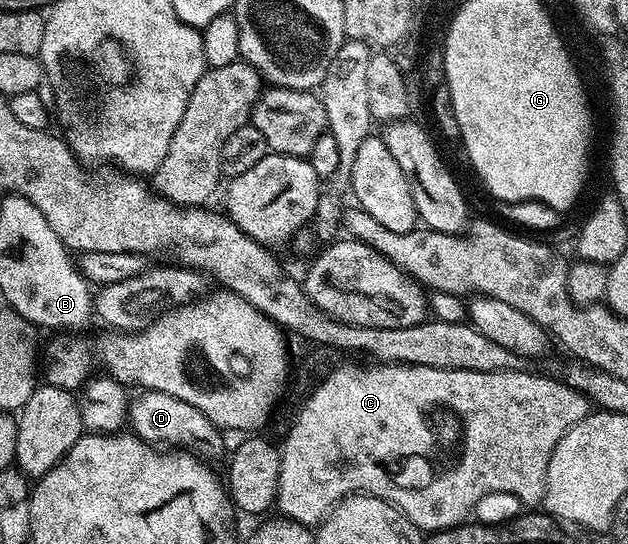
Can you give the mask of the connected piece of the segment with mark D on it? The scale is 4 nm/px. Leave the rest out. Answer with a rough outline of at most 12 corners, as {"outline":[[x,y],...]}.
{"outline":[[139,390],[129,430],[156,448],[224,461],[224,431],[169,392]]}

